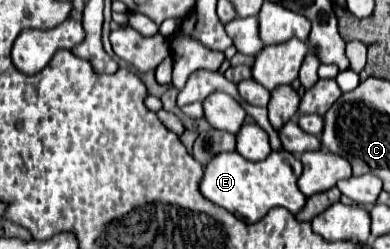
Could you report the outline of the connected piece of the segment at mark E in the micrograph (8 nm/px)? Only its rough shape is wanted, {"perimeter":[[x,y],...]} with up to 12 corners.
{"perimeter":[[283,151],[213,155],[199,191],[241,221],[305,205]]}

